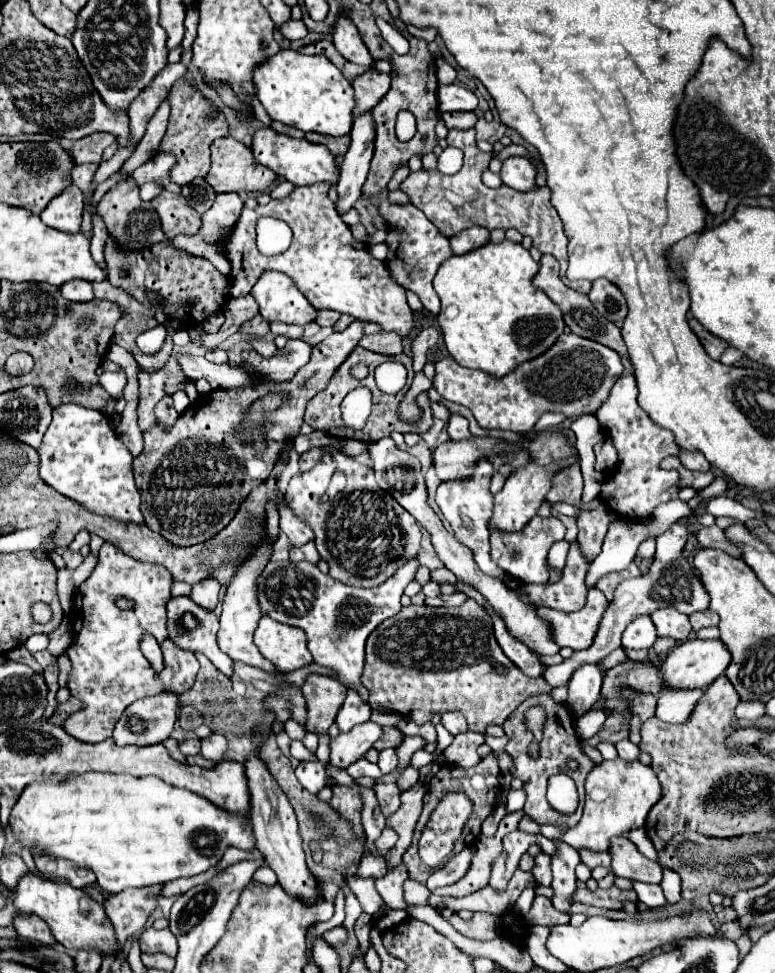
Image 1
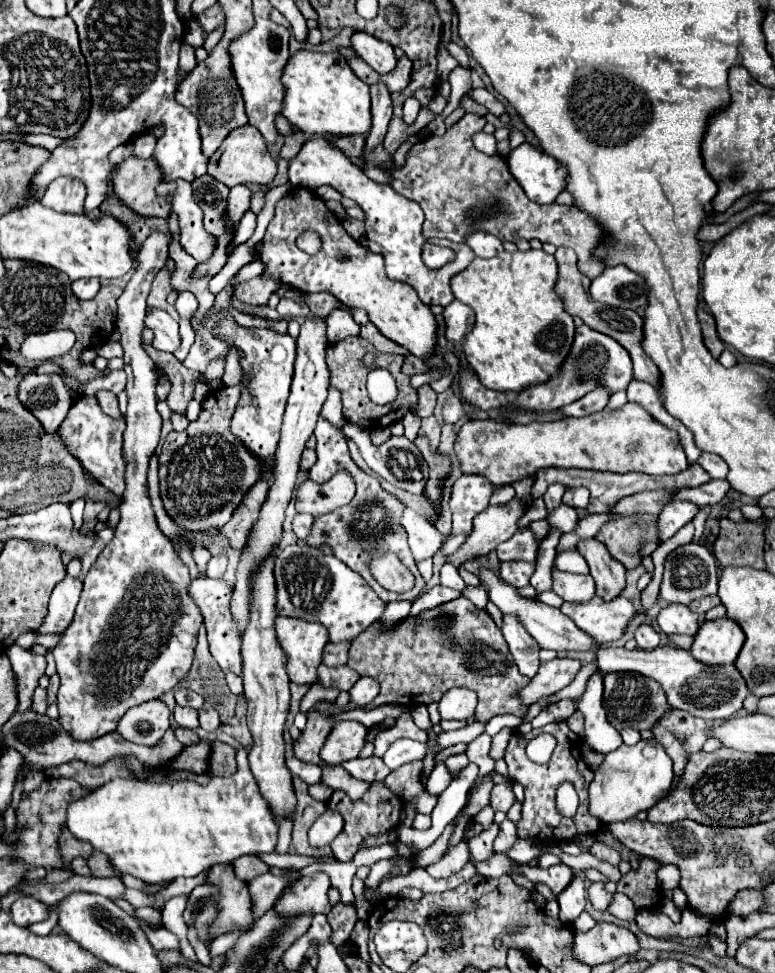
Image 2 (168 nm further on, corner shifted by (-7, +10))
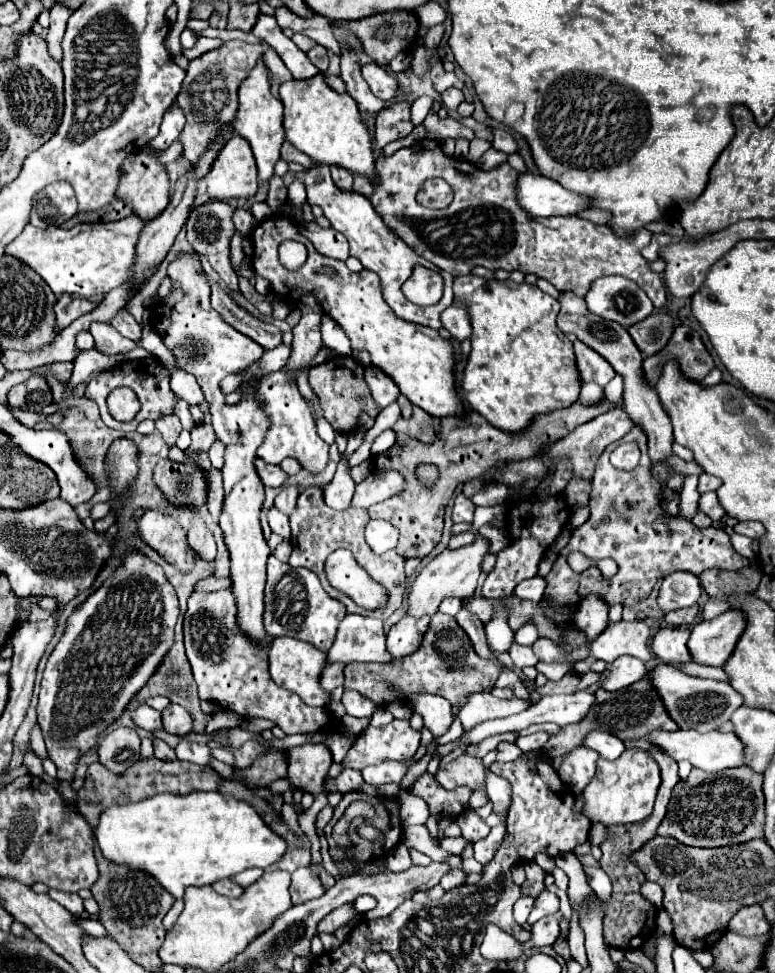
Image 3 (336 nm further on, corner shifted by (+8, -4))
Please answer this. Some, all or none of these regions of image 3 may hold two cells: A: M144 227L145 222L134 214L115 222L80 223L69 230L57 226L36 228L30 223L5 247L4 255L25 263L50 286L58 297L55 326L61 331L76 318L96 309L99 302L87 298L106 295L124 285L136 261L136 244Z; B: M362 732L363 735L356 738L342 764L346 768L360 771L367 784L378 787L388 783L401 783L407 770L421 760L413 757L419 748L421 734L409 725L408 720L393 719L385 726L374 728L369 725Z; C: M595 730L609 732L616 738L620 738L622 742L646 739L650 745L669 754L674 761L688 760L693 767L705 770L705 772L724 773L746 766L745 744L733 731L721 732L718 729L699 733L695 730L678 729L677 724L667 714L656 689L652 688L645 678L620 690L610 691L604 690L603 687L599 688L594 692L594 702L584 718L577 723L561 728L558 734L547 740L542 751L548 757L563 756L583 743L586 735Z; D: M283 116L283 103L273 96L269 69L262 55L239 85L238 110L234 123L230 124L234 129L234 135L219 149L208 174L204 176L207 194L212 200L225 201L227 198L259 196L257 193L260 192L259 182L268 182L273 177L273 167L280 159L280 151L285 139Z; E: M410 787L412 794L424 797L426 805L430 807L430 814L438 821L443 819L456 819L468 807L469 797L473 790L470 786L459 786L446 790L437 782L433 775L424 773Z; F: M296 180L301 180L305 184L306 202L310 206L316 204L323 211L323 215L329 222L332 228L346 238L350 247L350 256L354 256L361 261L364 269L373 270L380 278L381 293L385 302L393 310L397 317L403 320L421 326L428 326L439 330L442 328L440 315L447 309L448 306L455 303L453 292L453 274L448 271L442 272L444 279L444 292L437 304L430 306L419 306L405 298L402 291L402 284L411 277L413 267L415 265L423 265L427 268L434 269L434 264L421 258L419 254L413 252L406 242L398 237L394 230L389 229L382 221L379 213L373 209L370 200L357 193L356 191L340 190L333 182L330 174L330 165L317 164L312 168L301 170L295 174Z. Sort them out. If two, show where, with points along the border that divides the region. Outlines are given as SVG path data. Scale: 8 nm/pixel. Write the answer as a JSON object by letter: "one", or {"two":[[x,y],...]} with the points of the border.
{"A":{"two":[[58,297],[67,292],[86,298]]},"B":{"two":[[412,758],[384,760],[379,763],[366,765],[359,770]]},"C":{"two":[[677,729],[655,729],[645,738]]},"D":{"two":[[234,133],[236,132],[250,145],[259,181]]},"E":"one","F":"one"}

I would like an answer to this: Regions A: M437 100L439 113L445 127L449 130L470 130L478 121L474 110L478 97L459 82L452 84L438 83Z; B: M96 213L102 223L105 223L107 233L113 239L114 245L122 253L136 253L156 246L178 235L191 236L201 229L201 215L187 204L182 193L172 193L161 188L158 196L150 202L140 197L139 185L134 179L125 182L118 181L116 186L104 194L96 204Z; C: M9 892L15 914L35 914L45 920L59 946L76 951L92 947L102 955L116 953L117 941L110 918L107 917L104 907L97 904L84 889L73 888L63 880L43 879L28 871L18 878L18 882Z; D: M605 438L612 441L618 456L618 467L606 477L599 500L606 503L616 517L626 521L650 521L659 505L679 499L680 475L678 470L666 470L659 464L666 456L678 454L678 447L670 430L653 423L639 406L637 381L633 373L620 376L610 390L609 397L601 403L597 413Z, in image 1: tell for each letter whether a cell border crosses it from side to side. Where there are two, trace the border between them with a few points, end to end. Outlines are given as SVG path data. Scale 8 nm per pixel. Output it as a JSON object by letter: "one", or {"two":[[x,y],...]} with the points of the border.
{"A":{"two":[[473,111],[453,110],[440,113]]},"B":{"two":[[150,202],[160,219],[161,229],[166,239]]},"C":"one","D":"one"}

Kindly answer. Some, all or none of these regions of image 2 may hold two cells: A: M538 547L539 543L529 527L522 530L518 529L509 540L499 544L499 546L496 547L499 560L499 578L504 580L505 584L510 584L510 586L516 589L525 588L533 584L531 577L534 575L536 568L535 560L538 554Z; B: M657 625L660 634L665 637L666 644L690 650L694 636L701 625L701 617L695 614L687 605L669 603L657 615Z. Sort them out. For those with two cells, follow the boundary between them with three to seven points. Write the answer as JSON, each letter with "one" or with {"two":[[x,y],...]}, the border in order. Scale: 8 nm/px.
{"A":{"two":[[534,561],[514,559],[499,562]]},"B":{"two":[[664,636],[667,634],[687,634],[692,637]]}}

